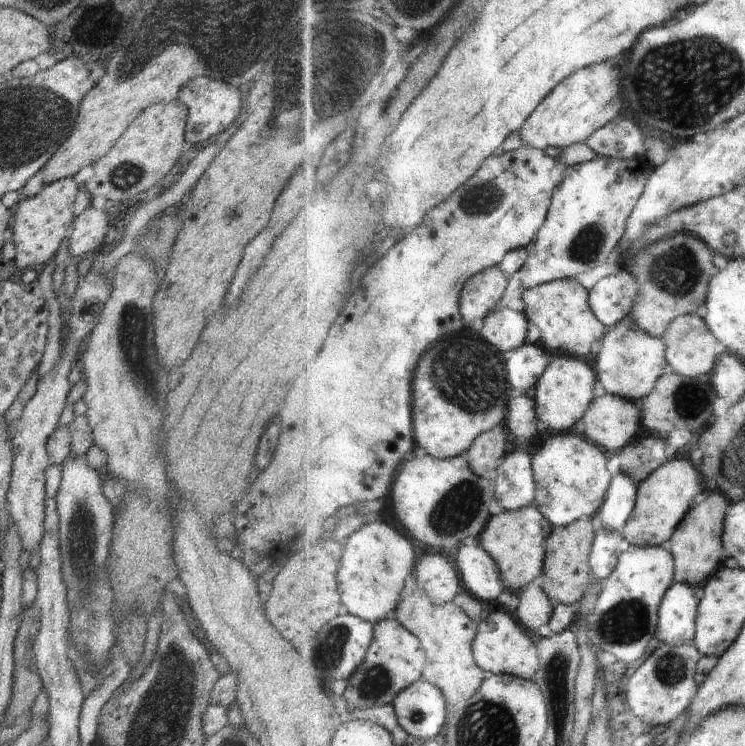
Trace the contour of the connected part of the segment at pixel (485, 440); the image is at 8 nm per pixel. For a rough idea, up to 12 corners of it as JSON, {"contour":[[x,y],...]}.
{"contour":[[482,434],[468,458],[478,476],[492,480],[506,462],[508,434]]}

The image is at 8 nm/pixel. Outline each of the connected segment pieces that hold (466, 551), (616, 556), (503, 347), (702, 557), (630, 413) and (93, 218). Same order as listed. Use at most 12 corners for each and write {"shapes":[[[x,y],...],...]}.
{"shapes":[[[462,545],[456,566],[470,594],[504,592],[500,564],[483,546]],[[598,527],[592,556],[593,584],[616,570],[628,540]],[[498,308],[480,334],[509,356],[523,347],[531,320],[525,311]],[[728,500],[692,508],[664,546],[676,583],[702,588],[720,570]],[[595,400],[584,418],[592,442],[623,450],[642,436],[634,402]],[[88,206],[73,220],[69,254],[81,259],[102,249],[111,224]]]}

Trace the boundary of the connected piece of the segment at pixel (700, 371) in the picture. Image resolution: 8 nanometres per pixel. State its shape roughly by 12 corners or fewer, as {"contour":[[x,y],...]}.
{"contour":[[700,316],[684,338],[668,340],[678,374],[700,378],[716,368],[718,340]]}

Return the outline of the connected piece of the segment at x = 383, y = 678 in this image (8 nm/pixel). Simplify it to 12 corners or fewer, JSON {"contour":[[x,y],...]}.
{"contour":[[398,620],[376,624],[366,662],[337,691],[351,709],[392,704],[426,652]]}

